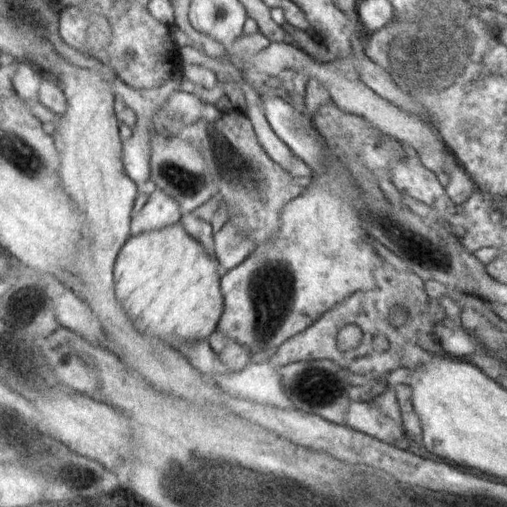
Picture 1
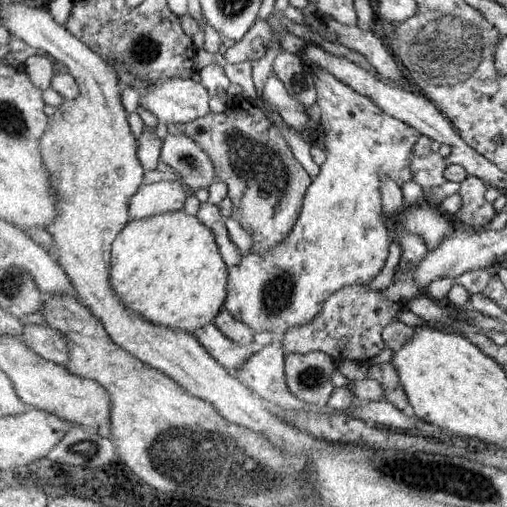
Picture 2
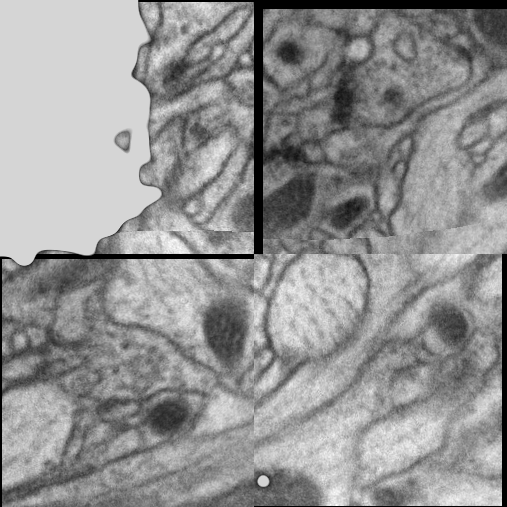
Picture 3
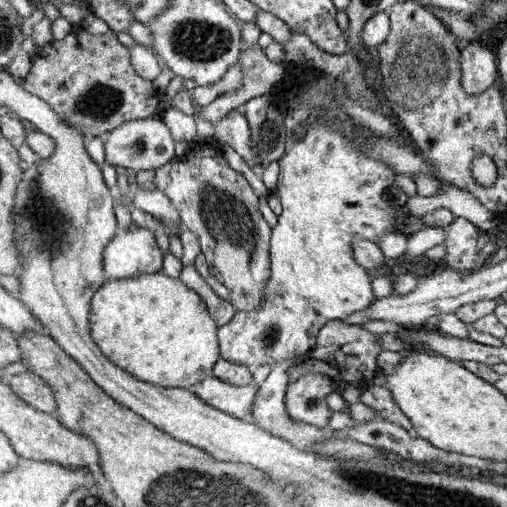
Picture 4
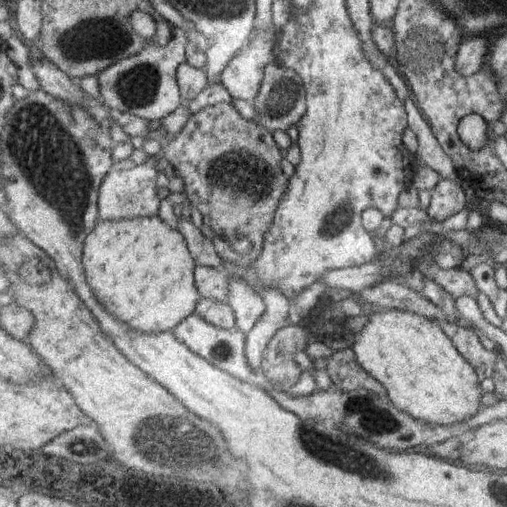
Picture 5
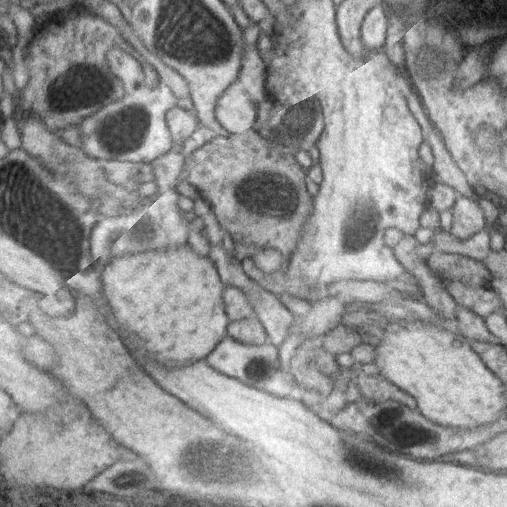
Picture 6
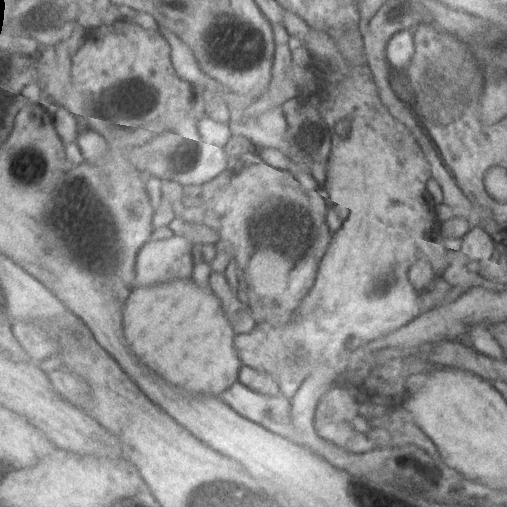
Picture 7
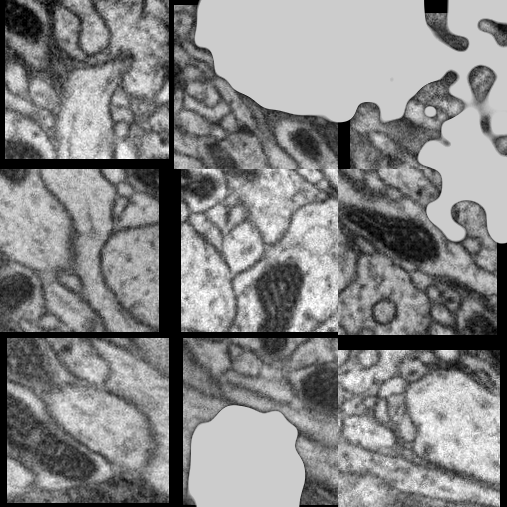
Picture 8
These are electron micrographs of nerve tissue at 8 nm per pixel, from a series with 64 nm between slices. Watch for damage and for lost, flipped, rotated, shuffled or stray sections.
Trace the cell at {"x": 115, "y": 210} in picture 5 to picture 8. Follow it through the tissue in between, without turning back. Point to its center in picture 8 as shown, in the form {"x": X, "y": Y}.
{"x": 144, "y": 210}

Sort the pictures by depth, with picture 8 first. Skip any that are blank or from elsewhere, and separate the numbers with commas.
8, 1, 3, 2, 4, 7, 5, 6

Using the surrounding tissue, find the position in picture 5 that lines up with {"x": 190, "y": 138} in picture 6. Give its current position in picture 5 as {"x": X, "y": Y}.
{"x": 196, "y": 100}

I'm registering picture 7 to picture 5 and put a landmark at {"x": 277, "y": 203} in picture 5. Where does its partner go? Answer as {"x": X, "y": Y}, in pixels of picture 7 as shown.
{"x": 320, "y": 264}

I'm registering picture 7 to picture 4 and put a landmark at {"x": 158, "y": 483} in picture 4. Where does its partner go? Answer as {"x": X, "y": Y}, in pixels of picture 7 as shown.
{"x": 197, "y": 491}

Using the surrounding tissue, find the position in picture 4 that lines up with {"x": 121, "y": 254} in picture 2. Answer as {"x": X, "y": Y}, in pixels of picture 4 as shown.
{"x": 102, "y": 309}

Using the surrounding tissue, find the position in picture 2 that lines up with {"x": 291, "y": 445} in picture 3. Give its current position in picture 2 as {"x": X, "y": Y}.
{"x": 182, "y": 401}

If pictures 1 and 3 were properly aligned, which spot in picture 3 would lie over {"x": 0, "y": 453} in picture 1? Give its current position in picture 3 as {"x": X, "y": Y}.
{"x": 480, "y": 469}

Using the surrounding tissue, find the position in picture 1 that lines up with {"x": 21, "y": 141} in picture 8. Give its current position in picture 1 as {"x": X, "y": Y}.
{"x": 28, "y": 144}

